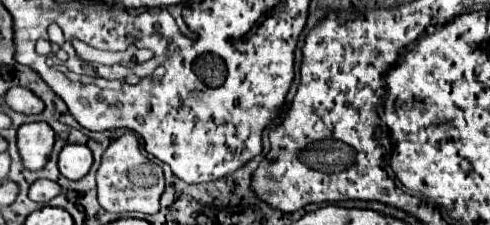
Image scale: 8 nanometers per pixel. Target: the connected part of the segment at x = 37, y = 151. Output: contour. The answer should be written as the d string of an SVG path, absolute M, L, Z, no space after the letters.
M46 122L22 124L16 134L16 146L26 170L40 170L48 162L54 146L54 130Z

